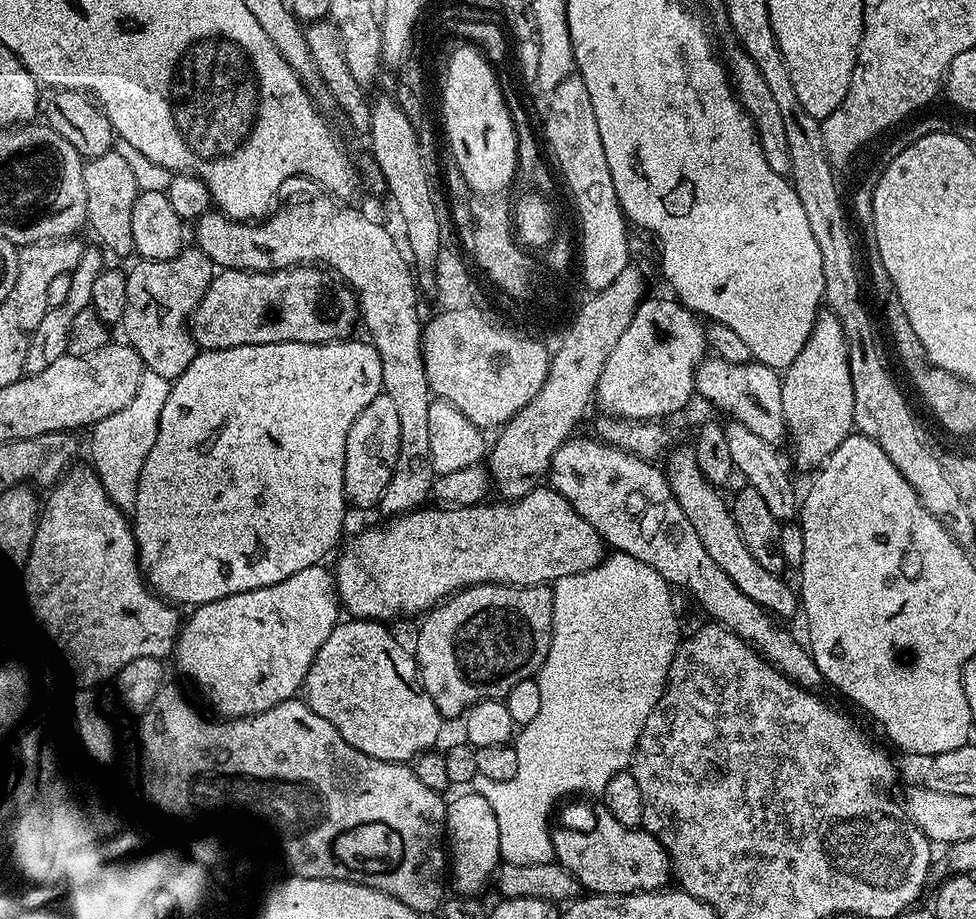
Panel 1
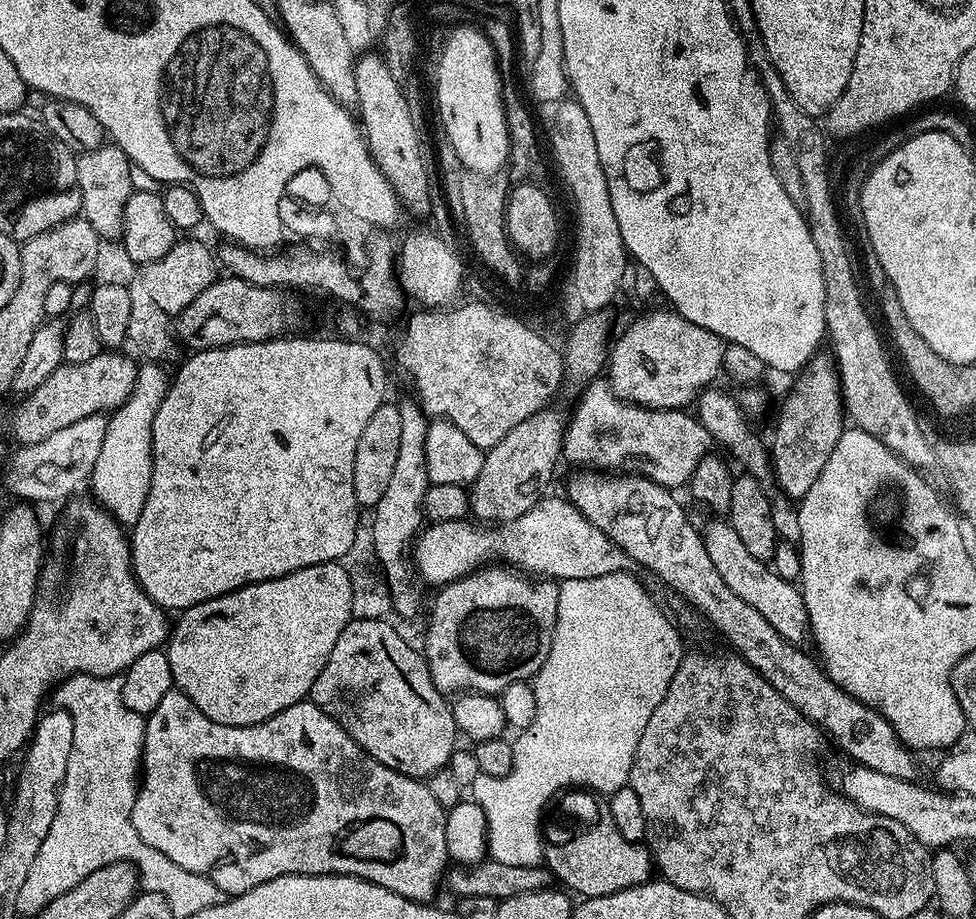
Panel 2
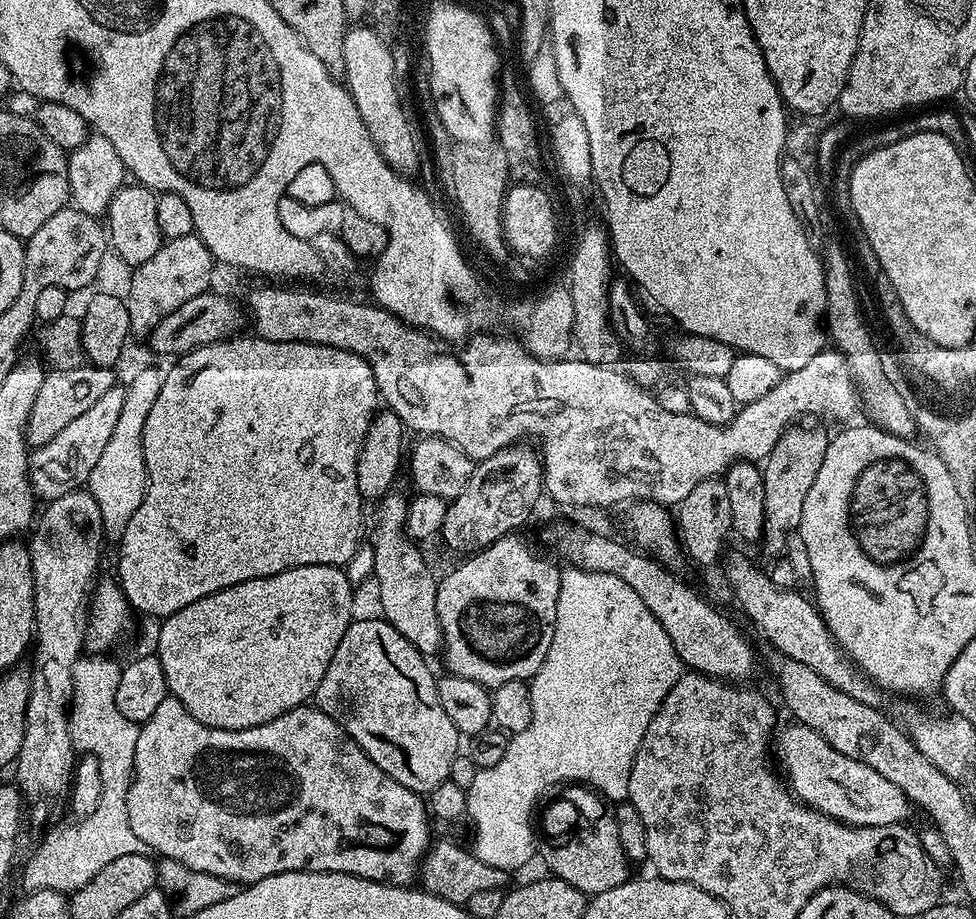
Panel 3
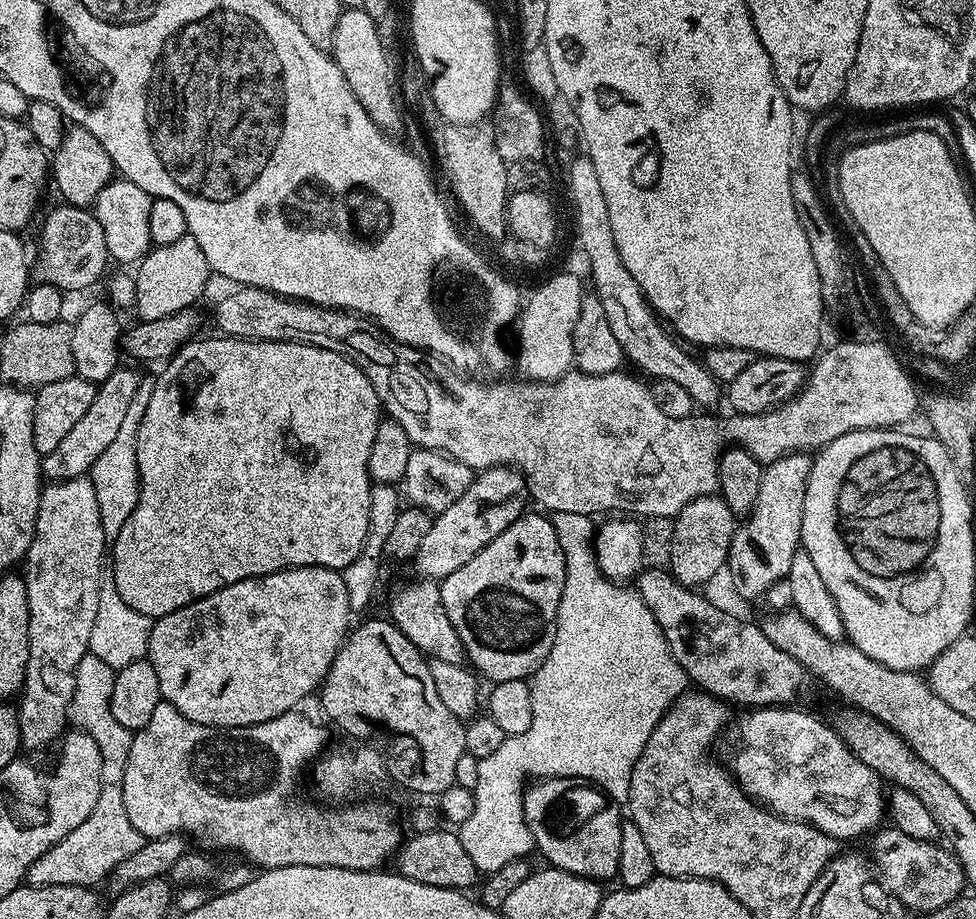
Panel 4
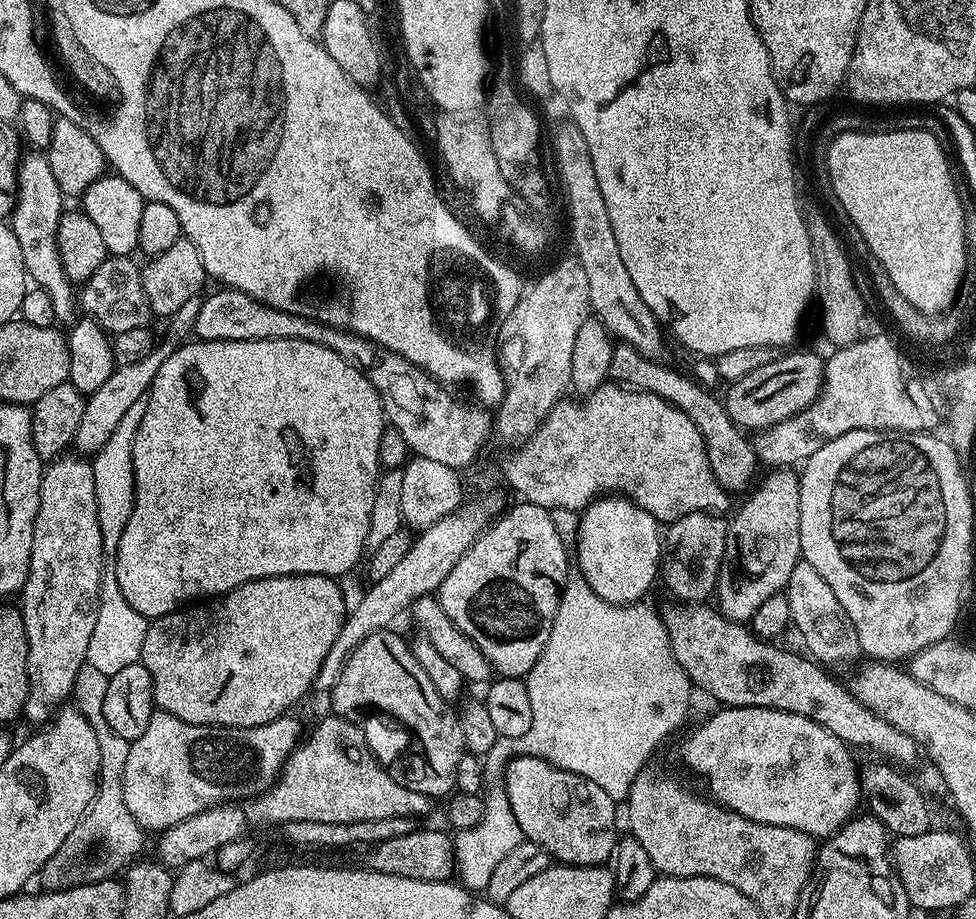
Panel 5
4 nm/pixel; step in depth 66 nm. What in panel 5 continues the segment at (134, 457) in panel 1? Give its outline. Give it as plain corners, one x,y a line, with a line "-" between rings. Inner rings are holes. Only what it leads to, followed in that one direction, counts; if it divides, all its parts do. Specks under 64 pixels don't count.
146,399
134,402
126,414
122,414
122,422
110,434
110,442
102,446
91,457
94,470
94,494
98,502
98,526
102,530
102,546
105,557
115,557
118,542
122,542
122,530
126,530
126,522
130,522
130,514
136,501
136,483
134,482
134,434
138,434
138,422
142,422
142,414
146,414

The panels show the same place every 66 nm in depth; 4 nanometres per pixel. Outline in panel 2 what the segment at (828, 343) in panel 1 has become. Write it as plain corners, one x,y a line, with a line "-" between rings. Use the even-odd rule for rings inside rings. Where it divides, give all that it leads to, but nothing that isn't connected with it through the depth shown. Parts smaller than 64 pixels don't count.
831,355
813,356
795,380
792,393
780,408
776,437
772,444
770,440
770,455
775,487
789,500
799,502
810,486
818,482
818,474
822,474
830,454
834,454
834,446
838,446
838,438
846,431
846,409
840,391
840,374

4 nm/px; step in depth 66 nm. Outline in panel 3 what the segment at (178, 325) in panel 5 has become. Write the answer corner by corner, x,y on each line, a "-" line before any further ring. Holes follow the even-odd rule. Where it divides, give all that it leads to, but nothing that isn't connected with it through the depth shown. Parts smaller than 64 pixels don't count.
117,386
106,390
86,414
74,418
60,433
50,438
46,446
35,449
28,462
28,480
32,483
33,493
41,501
62,498
62,494
70,494
81,486
87,485
90,470
94,470
98,458
102,458
102,450
106,450
114,429
118,426
118,418
122,415
122,404
126,402
126,391

